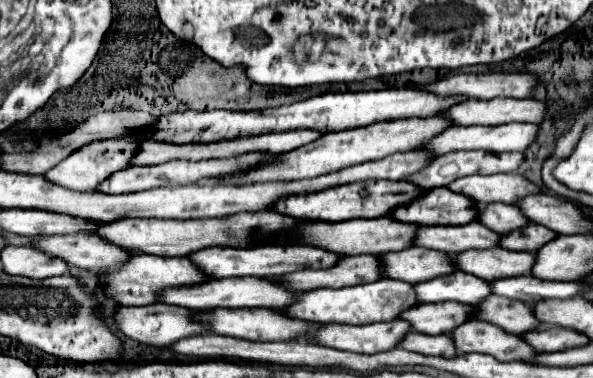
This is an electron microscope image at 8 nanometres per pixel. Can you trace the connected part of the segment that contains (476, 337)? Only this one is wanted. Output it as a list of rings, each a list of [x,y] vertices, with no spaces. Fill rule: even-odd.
[[[466,320],[452,330],[452,340],[458,354],[480,352],[490,354],[500,362],[514,362],[528,356],[536,356],[528,344],[520,344],[516,334],[508,334],[494,324],[480,320]]]

